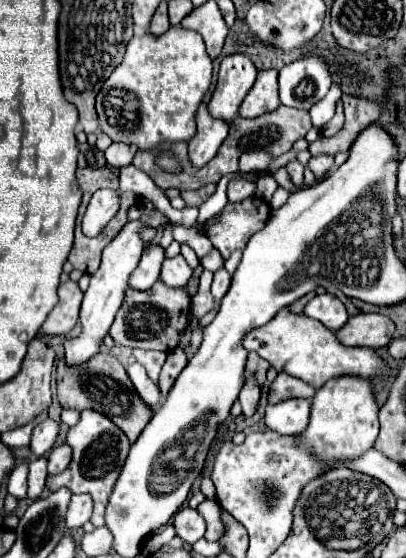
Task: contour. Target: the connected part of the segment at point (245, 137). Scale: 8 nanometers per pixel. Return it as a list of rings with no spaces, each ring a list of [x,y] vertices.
[[[279,106],[275,112],[269,112],[269,114],[263,114],[259,118],[253,118],[253,120],[247,120],[247,118],[241,118],[241,116],[235,116],[233,122],[231,122],[231,128],[229,128],[229,136],[225,138],[225,142],[221,144],[219,152],[215,154],[215,158],[211,162],[207,162],[207,166],[201,166],[201,168],[195,168],[191,166],[189,158],[187,158],[187,144],[185,142],[175,142],[175,144],[169,144],[167,148],[177,154],[181,158],[181,174],[167,174],[163,170],[157,168],[155,164],[155,158],[157,158],[157,152],[161,152],[159,148],[155,150],[137,150],[135,158],[133,158],[133,166],[141,168],[143,172],[147,172],[151,176],[151,180],[161,188],[161,190],[167,190],[167,188],[179,188],[179,190],[199,190],[201,186],[205,184],[217,184],[225,174],[233,174],[237,172],[239,168],[239,156],[243,152],[249,152],[249,150],[265,150],[269,154],[283,154],[283,152],[289,152],[293,148],[293,144],[301,138],[305,138],[305,134],[311,130],[311,120],[309,120],[309,114],[305,110],[297,110],[297,108],[289,108],[289,106]]]

